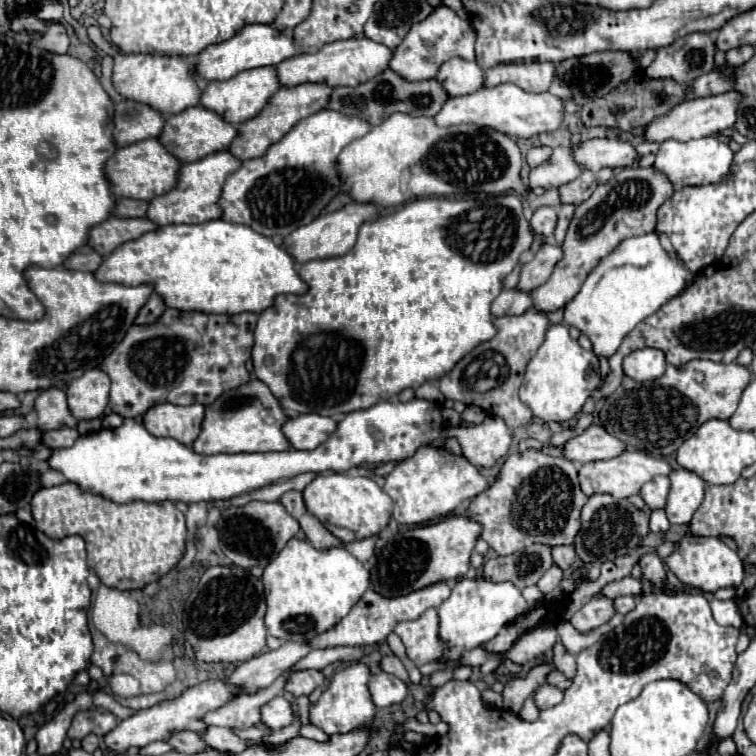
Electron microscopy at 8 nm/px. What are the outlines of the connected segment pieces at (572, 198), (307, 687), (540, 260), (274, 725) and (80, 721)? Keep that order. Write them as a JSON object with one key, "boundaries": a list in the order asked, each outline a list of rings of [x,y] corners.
{"boundaries":[[[[603,168],[603,170],[599,170],[599,172],[583,170],[583,174],[581,174],[577,180],[559,186],[561,204],[579,206],[581,202],[585,202],[585,200],[591,196],[591,192],[593,192],[599,184],[607,182],[611,176],[613,176],[611,168]]],[[[295,670],[295,674],[289,674],[285,692],[293,696],[309,696],[317,686],[323,686],[323,674],[317,670]]],[[[543,244],[535,258],[529,260],[527,264],[523,264],[521,274],[519,274],[519,282],[517,282],[517,290],[523,292],[531,292],[537,286],[545,284],[547,278],[553,272],[553,266],[563,258],[563,250],[555,244]]],[[[279,696],[279,698],[273,698],[271,702],[263,704],[261,706],[261,722],[273,732],[289,726],[293,722],[293,710],[291,710],[289,700]]],[[[83,710],[77,712],[71,728],[69,728],[69,738],[85,738],[87,734],[97,734],[103,736],[107,734],[111,728],[117,726],[117,718],[111,712],[99,712],[99,710]]]]}

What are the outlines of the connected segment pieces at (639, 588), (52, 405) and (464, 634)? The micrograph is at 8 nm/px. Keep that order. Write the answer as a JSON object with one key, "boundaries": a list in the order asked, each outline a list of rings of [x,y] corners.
{"boundaries":[[[[631,576],[627,578],[621,578],[621,580],[615,580],[615,582],[609,582],[601,588],[599,594],[607,596],[607,598],[617,598],[617,596],[635,596],[635,594],[641,594],[645,588],[643,588],[643,582],[641,580],[635,580]]],[[[59,388],[43,390],[35,400],[35,410],[37,410],[37,428],[41,428],[43,432],[63,426],[75,428],[79,422],[67,406],[65,392]]],[[[463,578],[451,590],[451,596],[437,608],[439,612],[439,638],[443,640],[443,654],[439,662],[459,660],[463,652],[489,642],[499,630],[529,610],[521,590],[511,582],[487,582],[483,578]]]]}

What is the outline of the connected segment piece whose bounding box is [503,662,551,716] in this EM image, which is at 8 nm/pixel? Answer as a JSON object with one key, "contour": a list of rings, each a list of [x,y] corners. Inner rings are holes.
{"contour":[[[543,662],[531,668],[525,676],[513,676],[507,680],[503,690],[503,708],[511,710],[511,714],[519,714],[527,696],[531,696],[541,684],[547,682],[547,674],[551,672],[551,664]]]}

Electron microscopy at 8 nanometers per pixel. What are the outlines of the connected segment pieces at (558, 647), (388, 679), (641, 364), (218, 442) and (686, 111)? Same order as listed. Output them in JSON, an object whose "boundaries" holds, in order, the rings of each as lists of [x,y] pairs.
{"boundaries":[[[[561,642],[553,646],[553,666],[569,680],[575,676],[575,656],[569,654]]],[[[373,674],[371,682],[367,682],[367,688],[371,690],[371,700],[375,706],[385,708],[385,706],[393,706],[403,702],[403,698],[407,696],[407,686],[405,682],[401,682],[397,676],[393,674]]],[[[643,348],[643,350],[633,350],[629,356],[623,360],[623,370],[629,378],[637,382],[645,380],[655,380],[663,376],[665,372],[665,354],[657,348]]],[[[255,376],[235,390],[223,392],[205,414],[201,432],[195,440],[197,454],[239,454],[239,452],[283,452],[291,444],[283,434],[283,424],[289,420],[279,400]]],[[[727,92],[719,96],[707,96],[707,98],[695,98],[681,102],[671,110],[671,114],[663,114],[663,118],[655,118],[651,126],[645,126],[643,138],[645,142],[665,142],[665,140],[677,140],[677,142],[687,142],[693,138],[703,138],[703,136],[715,136],[725,128],[731,128],[735,124],[735,110],[739,104],[741,94],[739,92]]]]}

